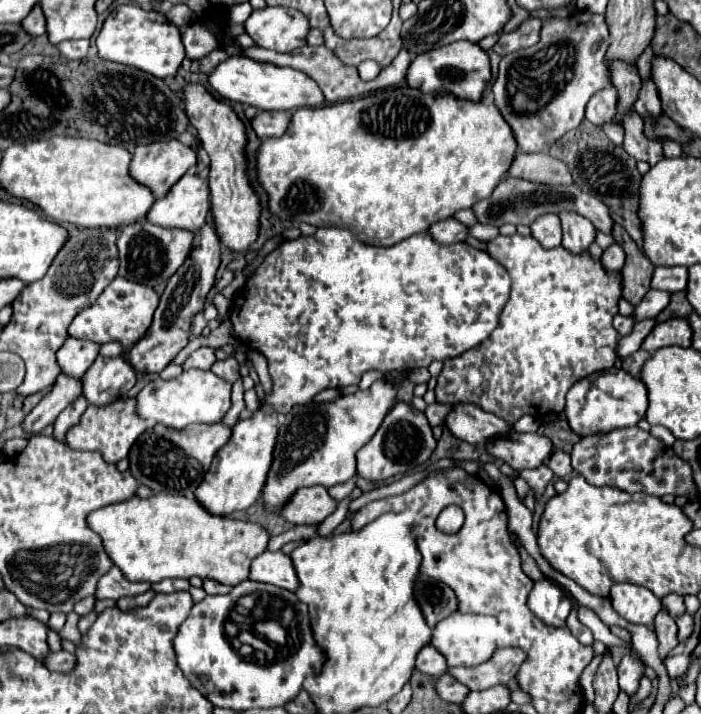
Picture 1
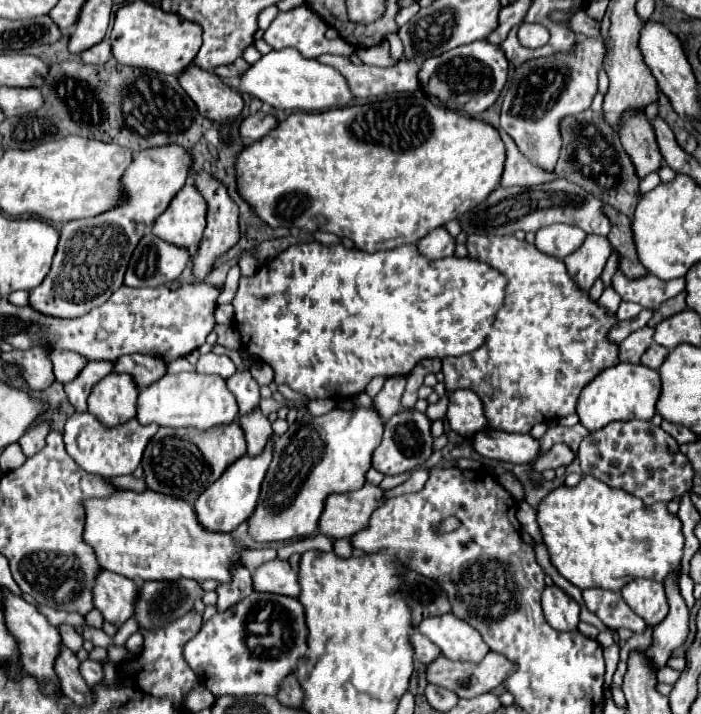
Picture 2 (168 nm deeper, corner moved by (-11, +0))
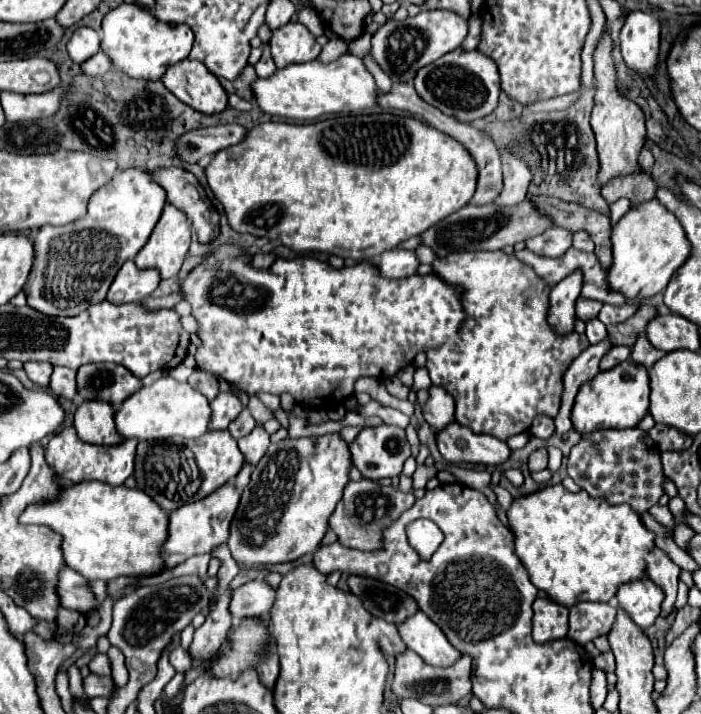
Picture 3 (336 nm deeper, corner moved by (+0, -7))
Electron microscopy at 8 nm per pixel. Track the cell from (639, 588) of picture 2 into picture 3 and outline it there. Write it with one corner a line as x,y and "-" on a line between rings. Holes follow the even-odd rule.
642,576
640,580
622,584
616,592
616,600
618,606
624,608
640,628
646,630
660,616
664,592
658,584
652,584
648,576

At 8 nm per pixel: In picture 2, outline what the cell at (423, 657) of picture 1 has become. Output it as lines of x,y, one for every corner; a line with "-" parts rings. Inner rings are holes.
419,631
411,633
411,643
415,649
415,659
421,661
423,665
429,665
431,661
435,661
435,657
439,657
439,649
435,649
435,643
427,641
427,637
423,637

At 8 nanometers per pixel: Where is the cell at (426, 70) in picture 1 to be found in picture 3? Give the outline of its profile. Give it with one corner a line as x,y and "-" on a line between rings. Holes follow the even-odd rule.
456,48
426,68
420,68
414,78
414,86
424,102
440,108
440,112
446,116
454,116
460,122
474,122
488,116
496,108
500,94
500,76
496,64
482,52
466,52
462,48

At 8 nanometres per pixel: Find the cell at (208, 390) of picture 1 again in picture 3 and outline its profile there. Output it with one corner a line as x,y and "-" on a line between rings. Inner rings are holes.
160,378
148,388
140,388
134,396
122,402
120,410
116,410
116,430
122,438
136,440
160,440
170,436
196,438
208,430
210,422
210,404
208,400
196,392
188,382
176,382
174,378

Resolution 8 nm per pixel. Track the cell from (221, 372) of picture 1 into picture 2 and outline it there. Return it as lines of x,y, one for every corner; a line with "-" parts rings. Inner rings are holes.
249,369
237,371
235,375
231,375
231,377
227,379
227,387
229,387
229,391
235,395
235,399
237,399
239,415
249,413
249,411
259,403
259,385
257,385
257,381
251,377

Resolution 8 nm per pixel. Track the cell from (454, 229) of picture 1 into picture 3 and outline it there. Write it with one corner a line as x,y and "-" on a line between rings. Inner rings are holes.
388,250
382,254
382,260
378,264
378,272
384,278
406,278
412,276
418,268
418,260
412,250

